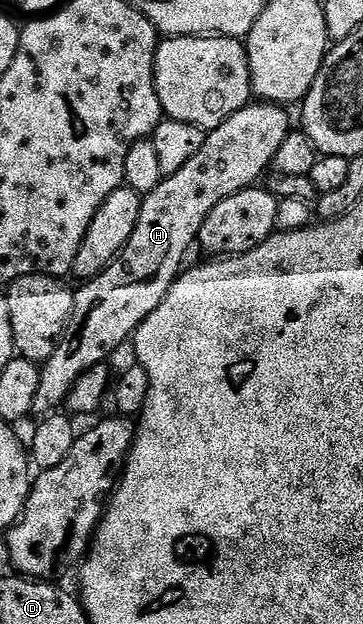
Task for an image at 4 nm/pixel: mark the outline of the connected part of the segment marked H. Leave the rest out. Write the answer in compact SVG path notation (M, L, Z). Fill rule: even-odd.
M251 103L236 111L220 126L207 132L204 147L196 154L185 167L180 167L176 175L163 177L160 187L156 191L145 194L140 207L140 219L136 219L136 231L132 231L132 239L122 249L122 253L100 275L91 281L79 284L74 294L74 306L70 322L66 324L66 332L58 342L56 351L41 366L40 391L36 391L34 413L49 415L61 410L66 404L66 397L70 394L71 387L88 371L88 367L109 362L110 356L129 342L134 332L164 303L164 295L172 287L172 283L183 272L182 260L190 253L190 248L195 248L200 227L204 227L204 219L228 195L236 195L240 191L257 186L263 180L265 169L269 170L274 164L276 151L280 151L280 143L292 131L290 117L285 108L273 103Z

